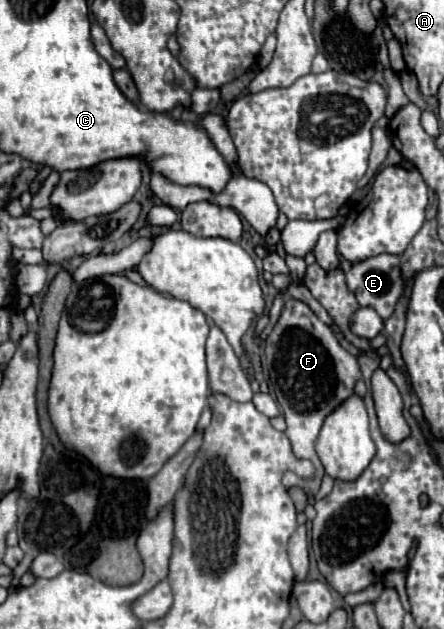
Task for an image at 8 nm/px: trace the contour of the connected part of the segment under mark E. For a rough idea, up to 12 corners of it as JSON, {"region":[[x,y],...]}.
{"region":[[399,257],[355,263],[347,287],[387,319],[403,293]]}

